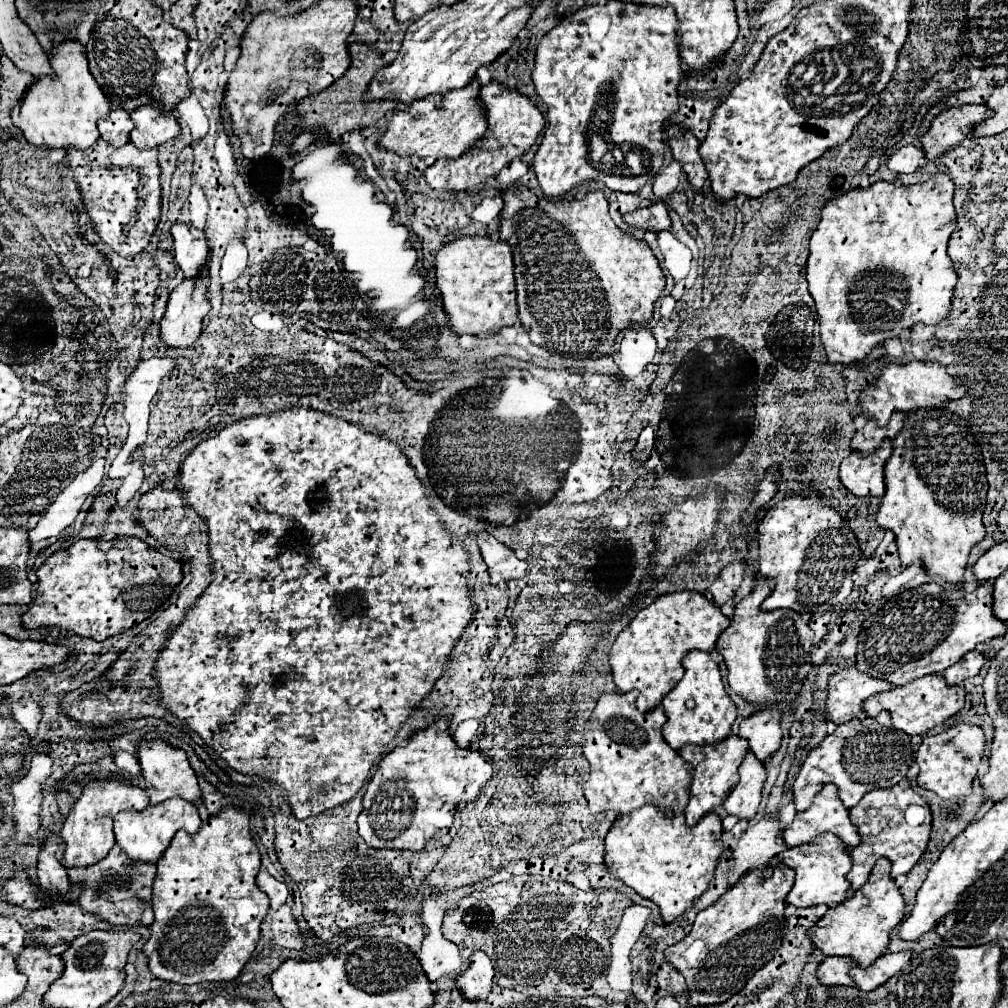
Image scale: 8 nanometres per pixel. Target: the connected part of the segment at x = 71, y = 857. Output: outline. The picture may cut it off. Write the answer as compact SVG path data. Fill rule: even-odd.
M94 781L88 787L84 787L82 797L72 807L60 831L62 841L66 845L62 859L64 867L78 869L102 861L114 847L114 833L112 833L114 815L118 815L120 811L142 811L144 807L148 807L148 795L136 785L124 785L120 781Z

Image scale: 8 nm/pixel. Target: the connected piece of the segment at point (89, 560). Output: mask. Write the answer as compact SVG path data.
M118 537L112 541L92 541L82 539L70 545L68 549L54 551L42 567L36 569L38 589L30 609L22 615L22 625L26 629L36 627L60 627L64 631L76 633L80 637L90 637L96 641L104 641L106 637L118 635L132 625L148 619L172 593L172 589L180 583L182 571L180 561L166 557L152 549L146 541L136 537Z

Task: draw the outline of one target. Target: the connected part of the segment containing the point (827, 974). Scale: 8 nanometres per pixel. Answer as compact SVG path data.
M826 957L818 965L818 977L822 985L854 985L850 969L854 961L850 957Z

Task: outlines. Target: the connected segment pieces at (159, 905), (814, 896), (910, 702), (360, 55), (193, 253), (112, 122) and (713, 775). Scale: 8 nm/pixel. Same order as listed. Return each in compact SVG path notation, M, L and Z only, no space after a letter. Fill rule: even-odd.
M224 807L218 815L210 817L210 821L202 825L196 835L188 835L184 831L176 833L172 845L164 851L164 857L160 857L152 887L152 911L156 919L150 925L152 935L142 947L142 953L148 957L148 967L158 979L180 985L232 981L252 957L260 937L260 923L270 909L270 901L268 895L256 885L260 853L250 837L248 827L250 823L246 811Z
M824 833L820 837L816 837L816 841L812 843L804 843L800 847L790 847L784 853L776 855L770 861L770 867L778 865L780 861L784 861L784 865L792 867L796 871L796 883L792 887L792 891L786 895L786 903L796 905L796 907L812 907L812 905L840 905L848 893L852 891L850 881L846 879L848 871L852 869L852 857L850 851L834 833Z
M926 675L908 685L896 687L888 693L872 695L864 701L864 711L870 717L876 717L880 711L890 711L892 723L896 729L908 735L926 735L930 729L944 725L952 715L956 715L966 703L966 691L958 685L948 685L942 675Z
M350 43L348 53L350 53L350 67L338 81L334 81L322 93L318 93L314 97L306 97L300 103L296 103L296 111L300 111L300 119L294 127L294 133L302 133L306 127L320 127L320 129L324 129L328 141L338 141L346 131L364 127L362 119L364 119L364 113L368 111L368 103L362 99L362 93L368 87L368 83L372 81L374 73L378 69L382 69L386 63L380 53L376 53L374 49L370 49L368 45L362 45L362 43Z
M174 225L174 261L184 273L184 279L196 279L208 261L208 241L204 231L192 225Z
M116 107L106 119L98 121L100 137L116 147L128 143L128 135L132 129L134 129L134 123L132 123L130 115L120 107Z
M728 735L722 743L718 745L706 745L706 747L698 747L698 745L688 745L680 749L680 755L684 761L688 761L694 767L692 773L692 787L690 787L690 801L686 807L686 825L696 825L706 813L714 811L718 805L724 803L724 799L728 797L728 793L734 789L736 781L738 781L738 767L742 763L742 759L748 753L748 741L744 741L742 737L736 735Z

